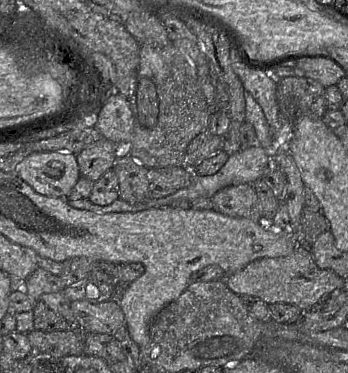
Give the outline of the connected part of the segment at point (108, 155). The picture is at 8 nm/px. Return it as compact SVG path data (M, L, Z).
M101 138L76 154L81 176L93 182L111 169L122 147Z

